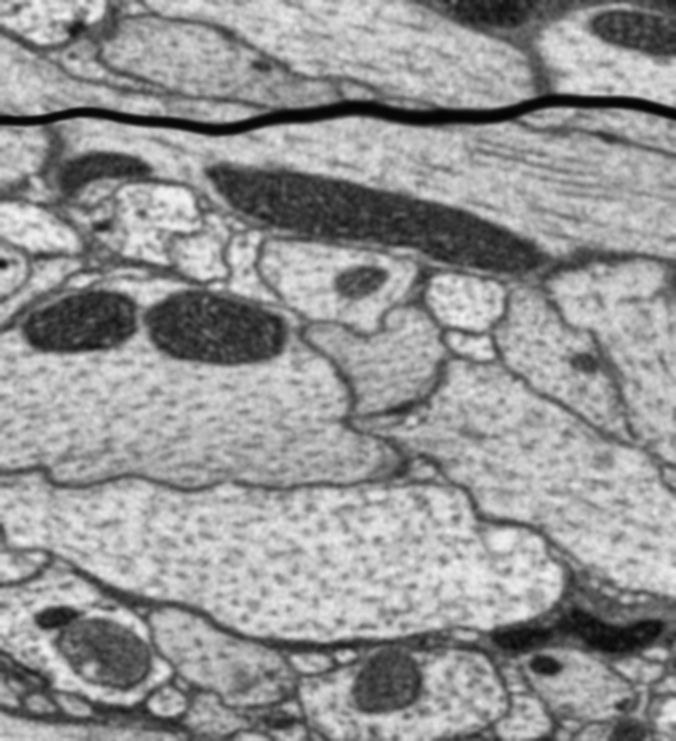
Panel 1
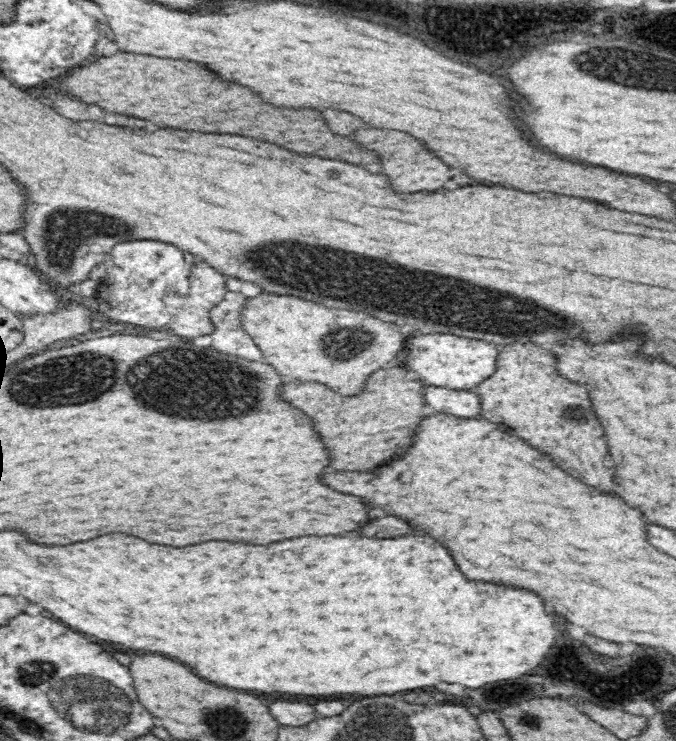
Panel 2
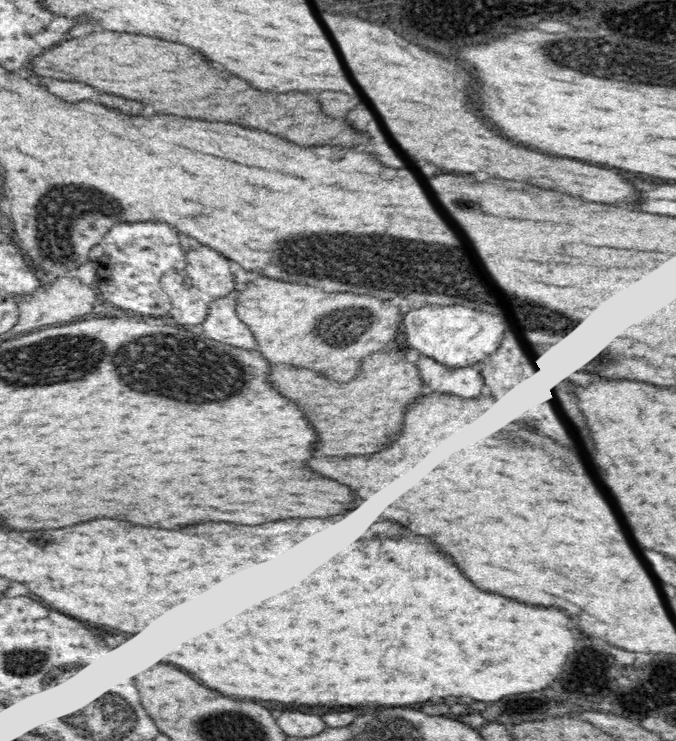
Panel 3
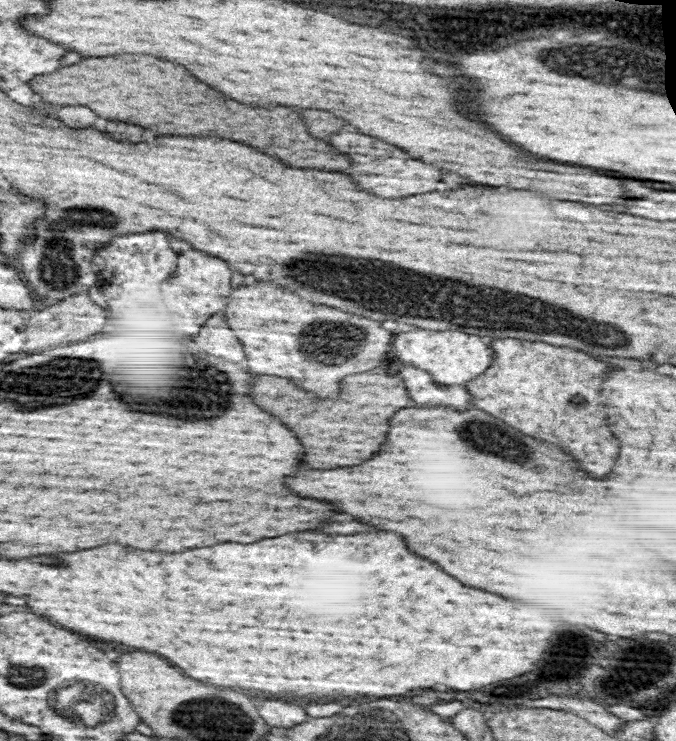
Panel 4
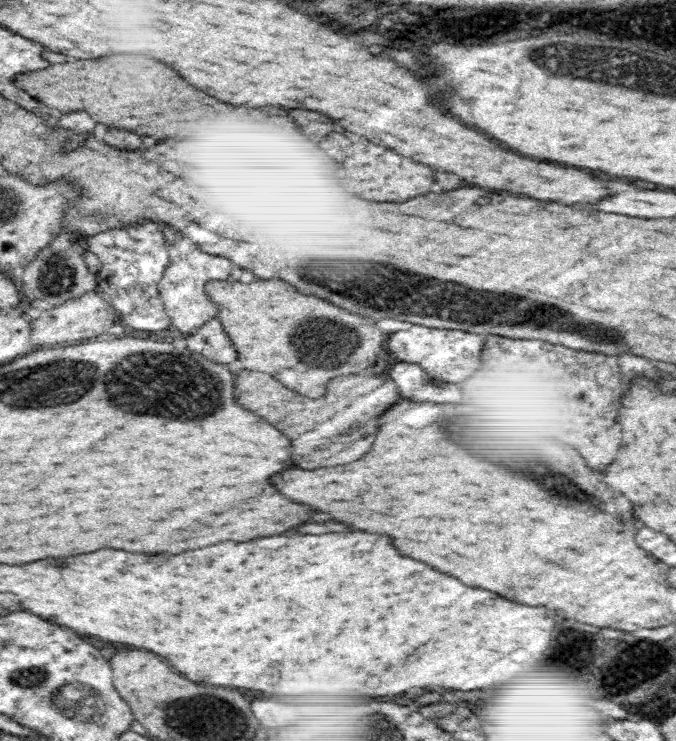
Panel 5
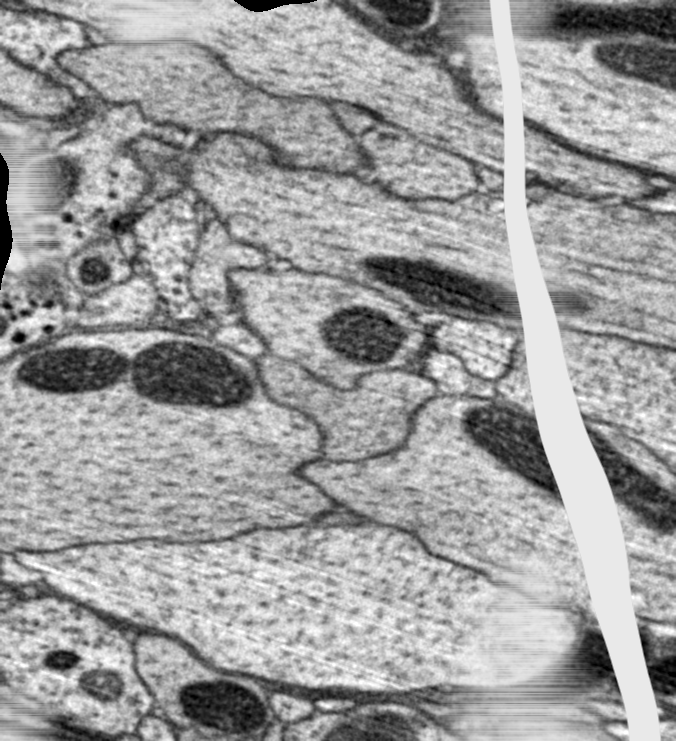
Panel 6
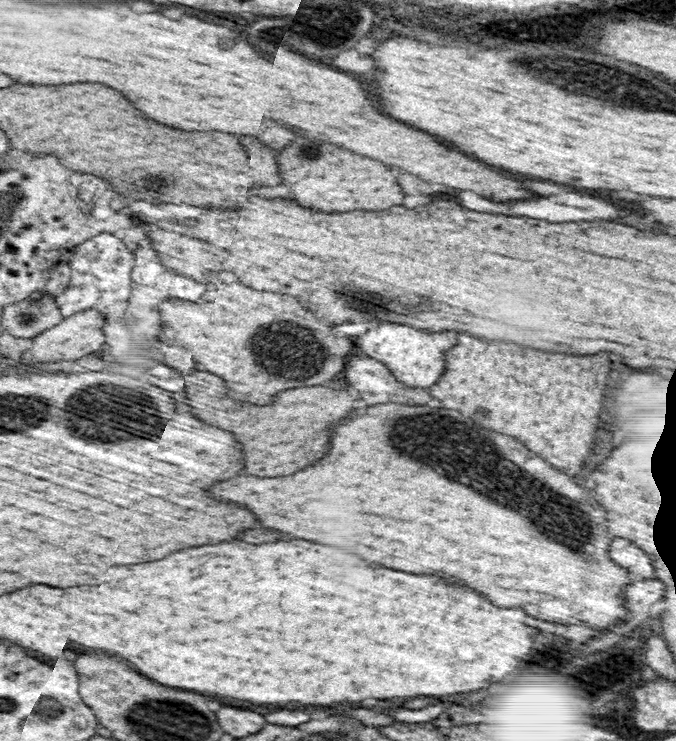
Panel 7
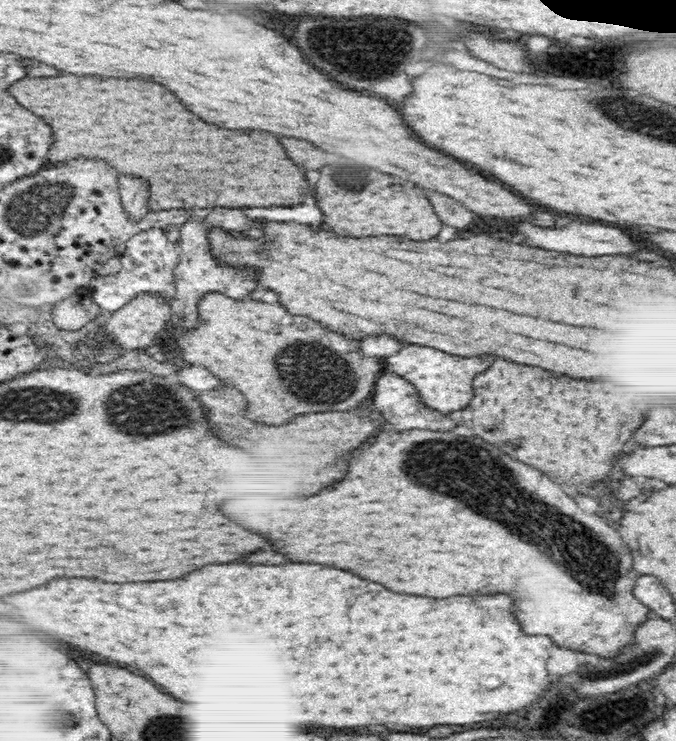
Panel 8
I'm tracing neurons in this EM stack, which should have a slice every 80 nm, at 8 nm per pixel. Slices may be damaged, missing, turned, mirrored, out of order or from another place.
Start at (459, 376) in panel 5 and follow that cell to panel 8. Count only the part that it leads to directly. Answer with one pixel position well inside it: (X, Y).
(445, 382)

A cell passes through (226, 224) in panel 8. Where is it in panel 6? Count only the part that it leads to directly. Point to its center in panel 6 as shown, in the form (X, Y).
(216, 254)

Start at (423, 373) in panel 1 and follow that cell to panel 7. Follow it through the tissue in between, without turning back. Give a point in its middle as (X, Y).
(279, 440)

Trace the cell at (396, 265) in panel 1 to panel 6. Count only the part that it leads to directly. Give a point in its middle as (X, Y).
(334, 328)

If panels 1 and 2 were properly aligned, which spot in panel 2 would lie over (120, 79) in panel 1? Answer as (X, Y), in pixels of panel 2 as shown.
(113, 114)

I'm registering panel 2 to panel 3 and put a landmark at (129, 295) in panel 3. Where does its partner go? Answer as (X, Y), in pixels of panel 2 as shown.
(131, 311)

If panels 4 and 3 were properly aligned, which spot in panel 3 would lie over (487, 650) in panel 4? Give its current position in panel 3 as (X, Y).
(504, 662)

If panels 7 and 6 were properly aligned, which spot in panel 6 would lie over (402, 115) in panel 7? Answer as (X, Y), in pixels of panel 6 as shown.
(474, 105)

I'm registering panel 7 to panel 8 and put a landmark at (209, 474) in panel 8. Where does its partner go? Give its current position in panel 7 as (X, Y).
(178, 456)

